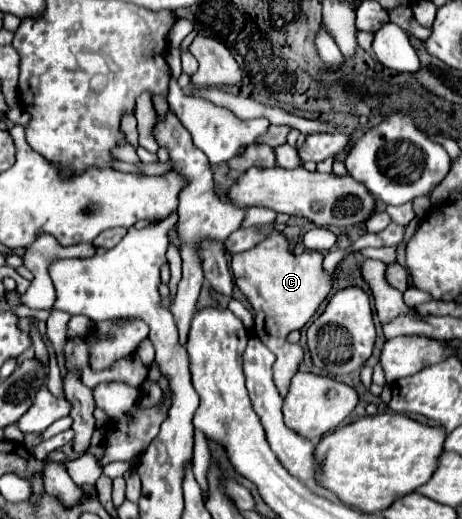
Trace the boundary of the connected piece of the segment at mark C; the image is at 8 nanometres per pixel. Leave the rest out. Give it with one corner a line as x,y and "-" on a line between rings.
272,233
268,241
252,247
250,251
232,255
232,273
240,291
248,297
254,307
254,333
264,341
264,345
274,353
274,385
280,397
286,397
290,379
298,371
304,359
304,351
298,343
288,343
286,337
294,329
302,329
310,317
318,311
322,301
328,297
334,275
322,269
318,263
318,253
306,251
302,255
292,255
288,241
280,233

